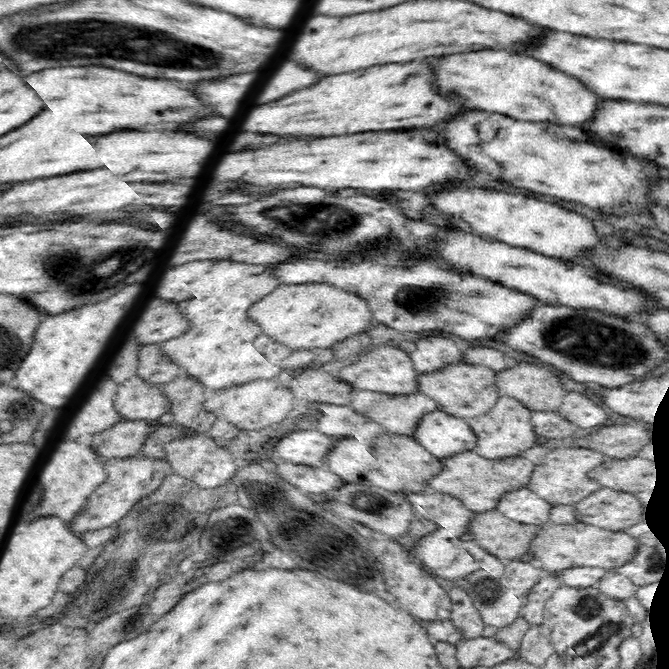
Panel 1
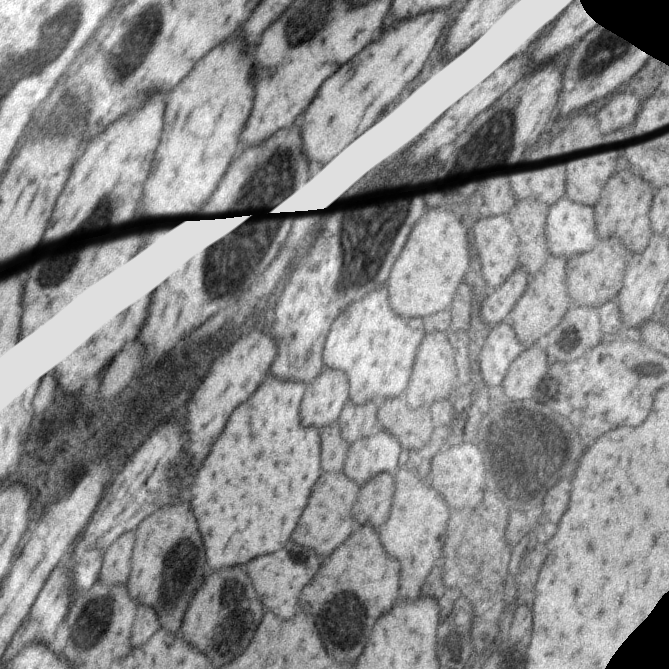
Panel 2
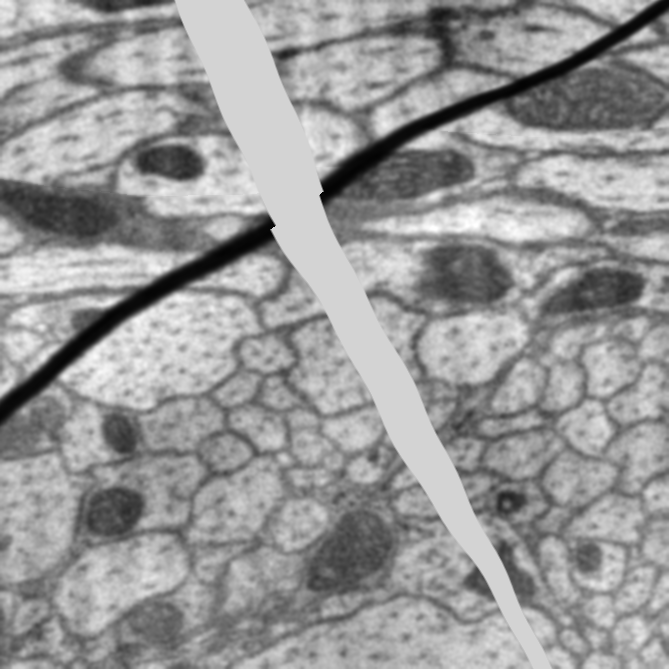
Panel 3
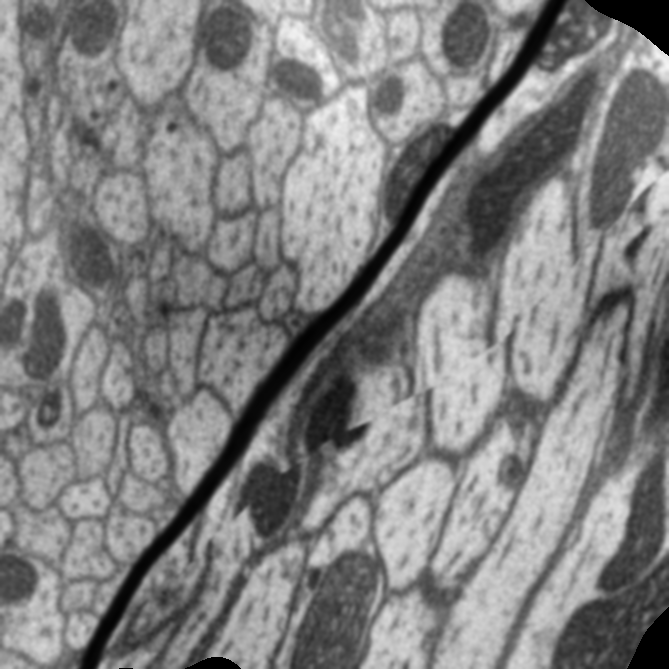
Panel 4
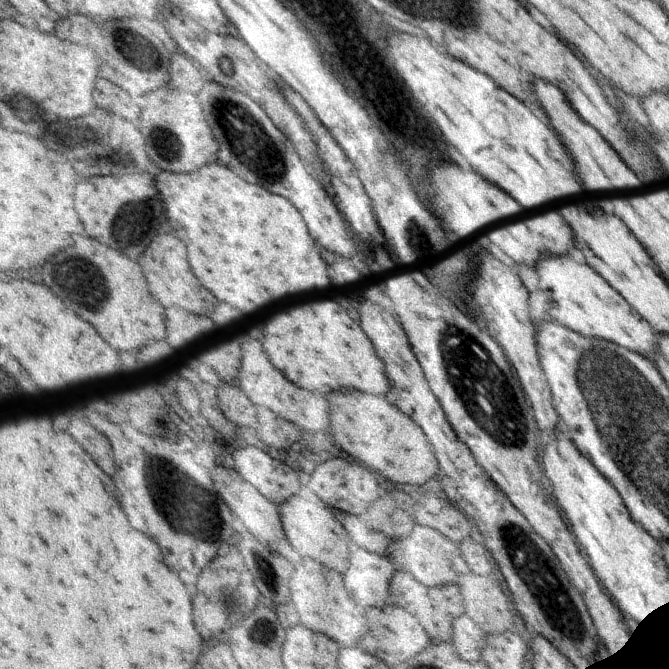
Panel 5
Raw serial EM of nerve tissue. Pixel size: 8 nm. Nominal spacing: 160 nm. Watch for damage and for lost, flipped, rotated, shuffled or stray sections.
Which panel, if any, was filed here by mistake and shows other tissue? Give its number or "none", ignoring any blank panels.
none

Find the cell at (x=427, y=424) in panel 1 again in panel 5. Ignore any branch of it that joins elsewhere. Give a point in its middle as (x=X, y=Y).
(x=369, y=576)

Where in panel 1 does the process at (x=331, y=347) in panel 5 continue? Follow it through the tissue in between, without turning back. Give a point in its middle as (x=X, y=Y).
(x=229, y=342)

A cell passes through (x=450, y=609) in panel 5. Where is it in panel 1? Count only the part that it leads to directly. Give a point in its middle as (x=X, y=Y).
(x=509, y=430)

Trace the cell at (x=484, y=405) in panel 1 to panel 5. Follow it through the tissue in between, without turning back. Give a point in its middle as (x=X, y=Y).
(x=430, y=559)

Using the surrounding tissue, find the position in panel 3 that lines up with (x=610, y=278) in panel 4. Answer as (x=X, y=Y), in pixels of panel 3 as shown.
(x=131, y=73)

